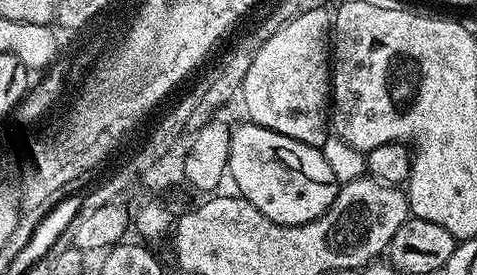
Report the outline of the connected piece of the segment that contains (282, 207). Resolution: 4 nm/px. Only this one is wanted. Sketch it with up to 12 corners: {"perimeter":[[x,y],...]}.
{"perimeter":[[249,121],[227,172],[268,219],[298,226],[340,186],[319,148]]}

